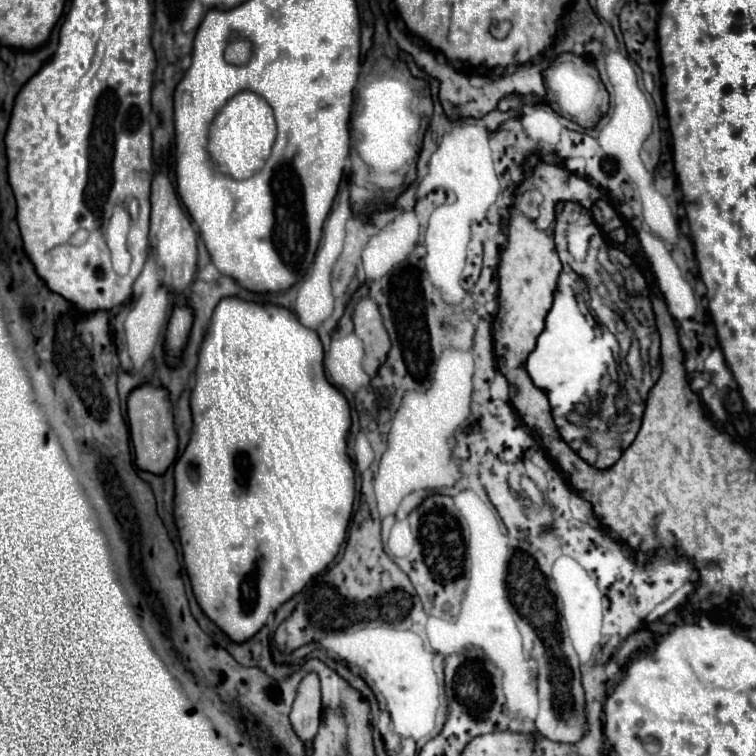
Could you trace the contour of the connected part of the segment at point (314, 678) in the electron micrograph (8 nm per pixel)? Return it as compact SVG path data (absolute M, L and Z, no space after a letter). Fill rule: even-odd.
M308 673L298 685L298 693L292 705L292 713L290 713L290 723L296 735L304 739L306 747L310 747L310 741L318 731L320 715L322 715L320 681L316 673Z

